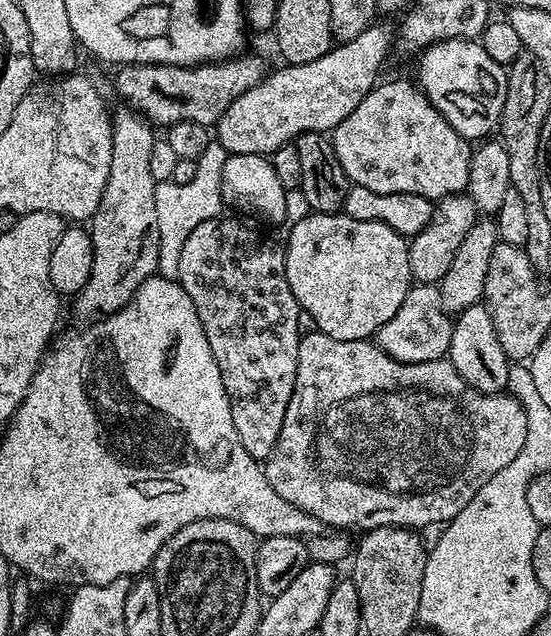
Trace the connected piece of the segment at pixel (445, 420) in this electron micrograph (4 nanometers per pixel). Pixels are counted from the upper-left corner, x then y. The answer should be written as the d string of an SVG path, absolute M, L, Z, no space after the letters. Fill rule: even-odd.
M315 331L308 336L300 338L299 356L297 357L297 381L293 389L293 397L289 401L289 409L285 413L283 428L279 434L278 454L283 454L283 459L275 457L266 464L267 480L275 485L277 493L285 501L289 501L294 507L306 511L308 515L317 517L328 528L347 529L343 527L356 527L359 533L366 533L378 527L431 527L434 523L446 525L451 522L469 501L493 477L493 473L501 473L517 453L525 445L527 436L527 412L513 396L508 393L496 393L486 395L484 391L478 391L470 387L457 373L457 369L446 358L425 361L424 363L402 363L389 353L385 353L379 344L371 339L358 339L357 341L337 341L337 337L329 337L325 333ZM311 439L319 439L319 483L294 483L294 463L303 463L307 454L311 451Z

